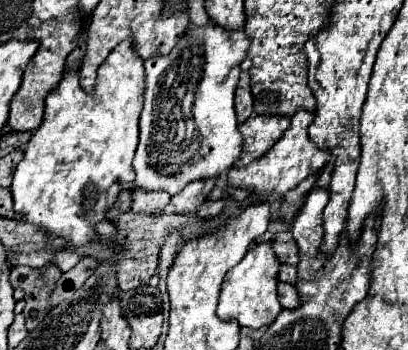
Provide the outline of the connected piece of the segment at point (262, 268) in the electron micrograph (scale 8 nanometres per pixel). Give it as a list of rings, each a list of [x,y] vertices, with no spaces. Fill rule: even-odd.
[[[261,243],[255,249],[251,249],[241,259],[241,263],[235,265],[225,275],[221,295],[219,295],[217,317],[229,321],[235,319],[241,327],[249,327],[249,329],[271,325],[277,313],[281,311],[281,305],[277,301],[277,267],[279,267],[279,259],[271,251],[271,243]]]

